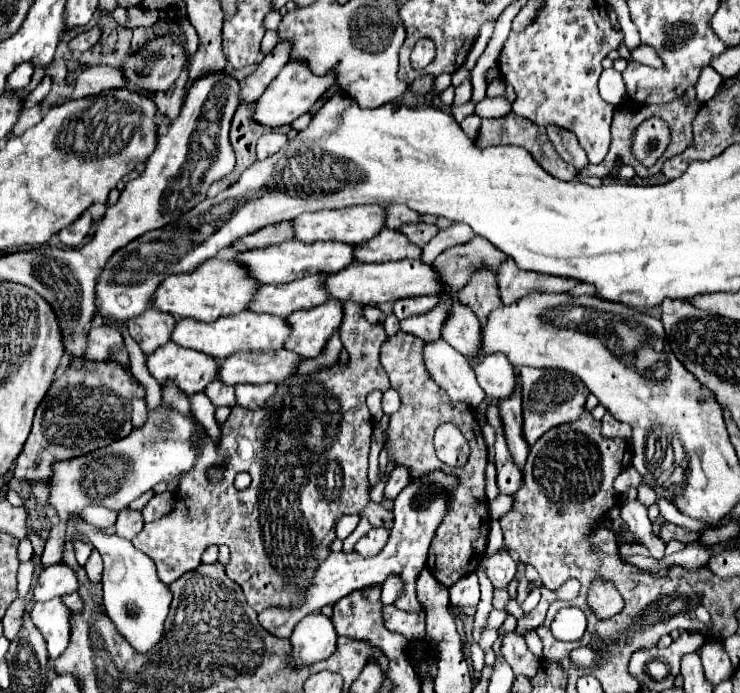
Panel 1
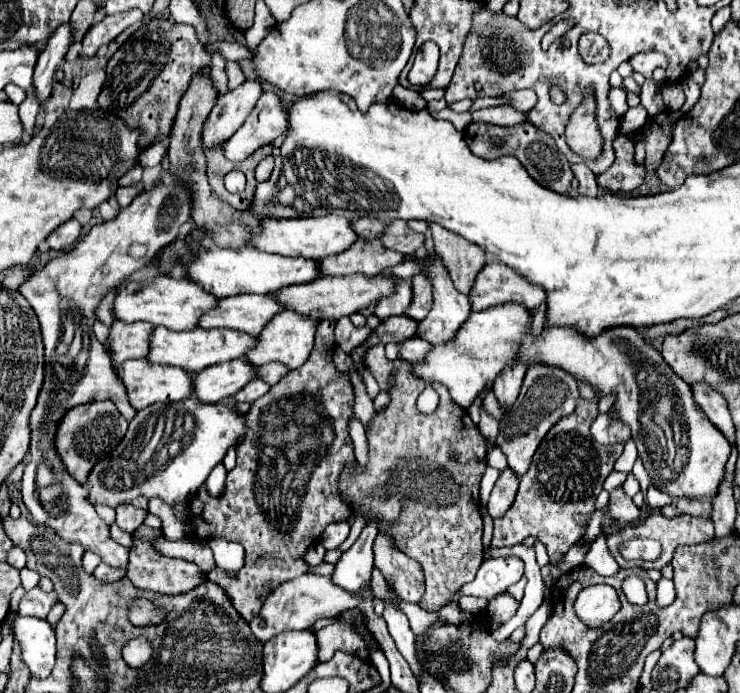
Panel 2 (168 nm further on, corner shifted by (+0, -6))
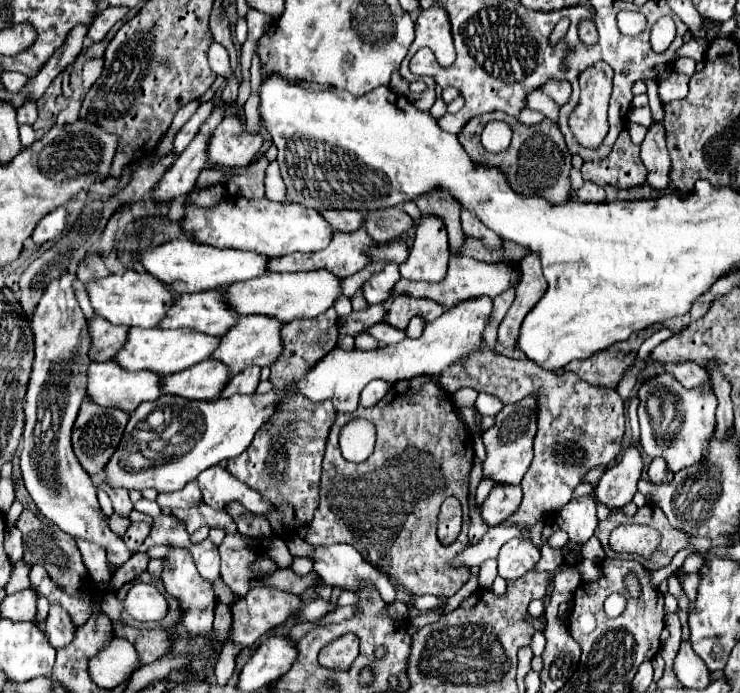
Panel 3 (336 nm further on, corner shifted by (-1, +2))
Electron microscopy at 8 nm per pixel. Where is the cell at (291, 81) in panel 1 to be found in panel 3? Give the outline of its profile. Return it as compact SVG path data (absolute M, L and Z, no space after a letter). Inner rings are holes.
M233 110L227 112L223 122L209 134L207 168L239 168L255 158L263 144L263 136L253 136L247 130L239 134L239 130L243 130L239 116Z

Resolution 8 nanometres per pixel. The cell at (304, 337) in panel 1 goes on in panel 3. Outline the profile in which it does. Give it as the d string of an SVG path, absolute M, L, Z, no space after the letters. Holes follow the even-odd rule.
M243 316L237 320L235 326L227 330L227 334L221 336L221 342L217 350L211 354L211 358L223 362L231 374L237 374L239 370L247 366L269 366L275 362L281 350L281 340L279 340L279 322L275 318L259 318L255 316Z

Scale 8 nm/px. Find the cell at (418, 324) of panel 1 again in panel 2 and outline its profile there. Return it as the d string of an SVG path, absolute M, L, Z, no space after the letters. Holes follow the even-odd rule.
M394 316L394 318L388 318L384 320L374 332L372 336L366 340L366 344L374 346L374 344L388 344L388 342L394 342L394 344L402 344L410 338L416 338L418 334L418 320L414 318L408 318L408 316Z

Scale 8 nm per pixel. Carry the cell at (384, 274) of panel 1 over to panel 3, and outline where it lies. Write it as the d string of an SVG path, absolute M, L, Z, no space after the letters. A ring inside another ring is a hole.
M327 270L315 272L295 272L295 274L263 274L245 282L235 282L223 288L223 298L227 306L239 314L263 314L277 318L279 322L291 322L295 318L315 318L323 314L323 310L331 308L335 298L341 294L339 278L327 274Z

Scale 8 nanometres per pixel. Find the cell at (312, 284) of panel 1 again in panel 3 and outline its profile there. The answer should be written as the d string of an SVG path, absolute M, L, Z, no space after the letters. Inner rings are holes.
M209 290L197 294L181 294L167 310L157 328L189 328L203 334L225 334L239 318L223 306L223 292Z

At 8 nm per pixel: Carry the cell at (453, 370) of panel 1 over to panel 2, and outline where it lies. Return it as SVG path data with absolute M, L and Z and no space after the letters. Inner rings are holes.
M412 338L410 342L402 344L400 346L400 354L408 360L408 362L414 362L414 364L422 364L428 356L428 352L432 350L434 346L422 338Z

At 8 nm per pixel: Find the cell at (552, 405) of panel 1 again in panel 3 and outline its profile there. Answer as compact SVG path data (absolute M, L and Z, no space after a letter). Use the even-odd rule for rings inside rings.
M527 396L523 402L505 406L495 416L495 426L483 434L483 446L487 458L483 462L483 478L491 478L495 484L521 484L533 458L533 438L537 432L535 422L535 398Z

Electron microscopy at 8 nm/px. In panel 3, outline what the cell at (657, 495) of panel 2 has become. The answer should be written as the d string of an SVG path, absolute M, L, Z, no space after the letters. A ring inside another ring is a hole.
M653 458L651 466L649 466L649 480L651 482L661 482L661 480L665 480L667 474L669 474L667 462L663 458Z

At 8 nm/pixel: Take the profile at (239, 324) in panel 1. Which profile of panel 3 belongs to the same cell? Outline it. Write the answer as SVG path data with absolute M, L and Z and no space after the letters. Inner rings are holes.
M131 326L127 332L127 340L123 348L113 356L113 362L117 362L127 372L151 370L159 376L167 376L207 360L211 356L211 350L215 350L215 342L219 342L219 336L195 334L195 330L141 330Z

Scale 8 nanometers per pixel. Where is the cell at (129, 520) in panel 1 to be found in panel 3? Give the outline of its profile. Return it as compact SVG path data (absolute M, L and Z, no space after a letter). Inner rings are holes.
M99 482L97 488L103 488L103 490L107 492L107 496L111 498L113 508L115 508L117 514L127 516L127 514L133 510L133 504L131 504L131 500L129 500L129 492L127 492L125 488L113 488L113 486L109 486L107 482Z

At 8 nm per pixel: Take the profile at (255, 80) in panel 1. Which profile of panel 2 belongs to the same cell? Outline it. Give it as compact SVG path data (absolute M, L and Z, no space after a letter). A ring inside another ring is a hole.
M246 80L236 90L220 96L216 106L208 114L206 126L202 130L202 144L212 148L226 142L242 126L262 92L262 82Z

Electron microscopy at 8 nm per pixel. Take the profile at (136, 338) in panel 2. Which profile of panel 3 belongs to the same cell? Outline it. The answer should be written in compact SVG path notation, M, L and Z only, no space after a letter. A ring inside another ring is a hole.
M91 316L87 318L87 330L91 336L91 346L89 346L89 358L93 362L103 362L115 356L115 350L123 346L123 340L127 336L127 326L115 326L107 322L101 316Z

